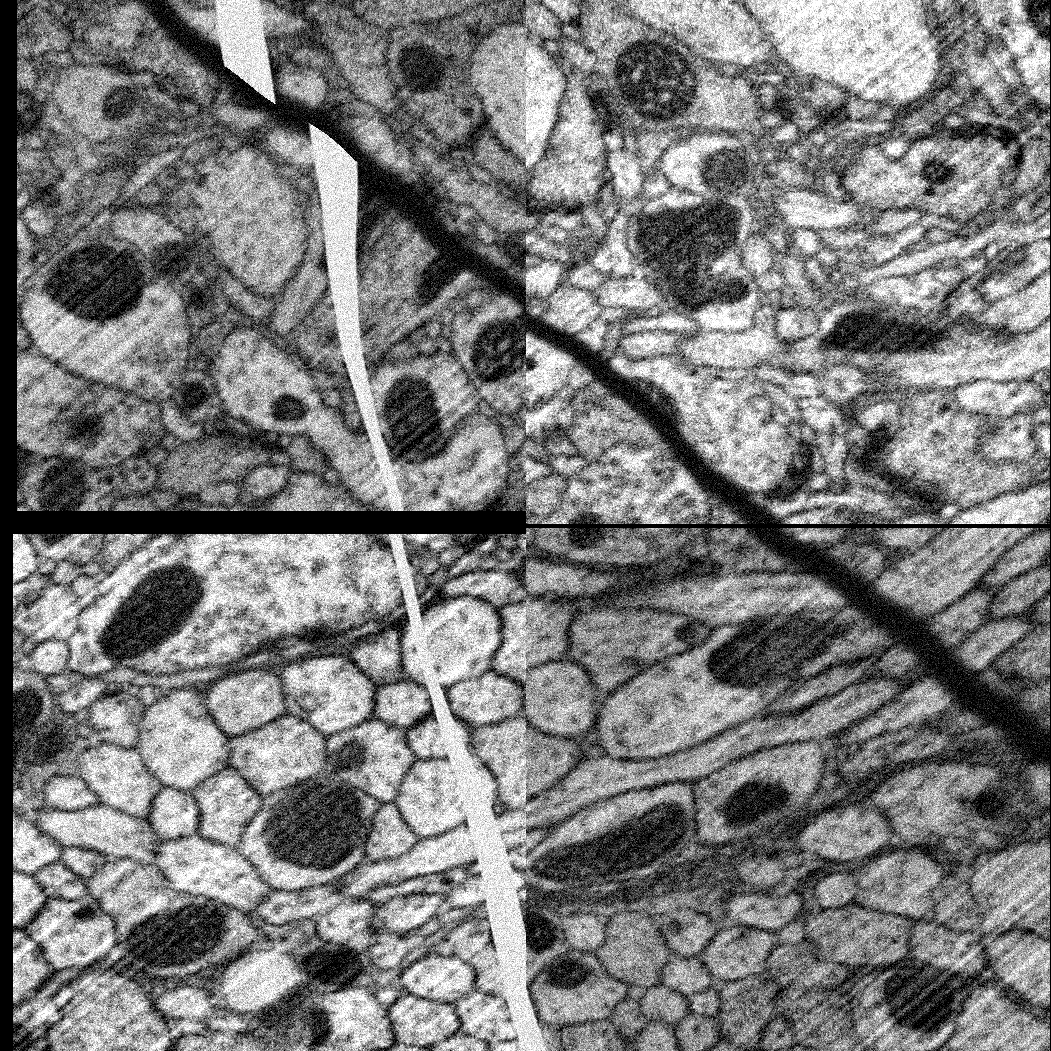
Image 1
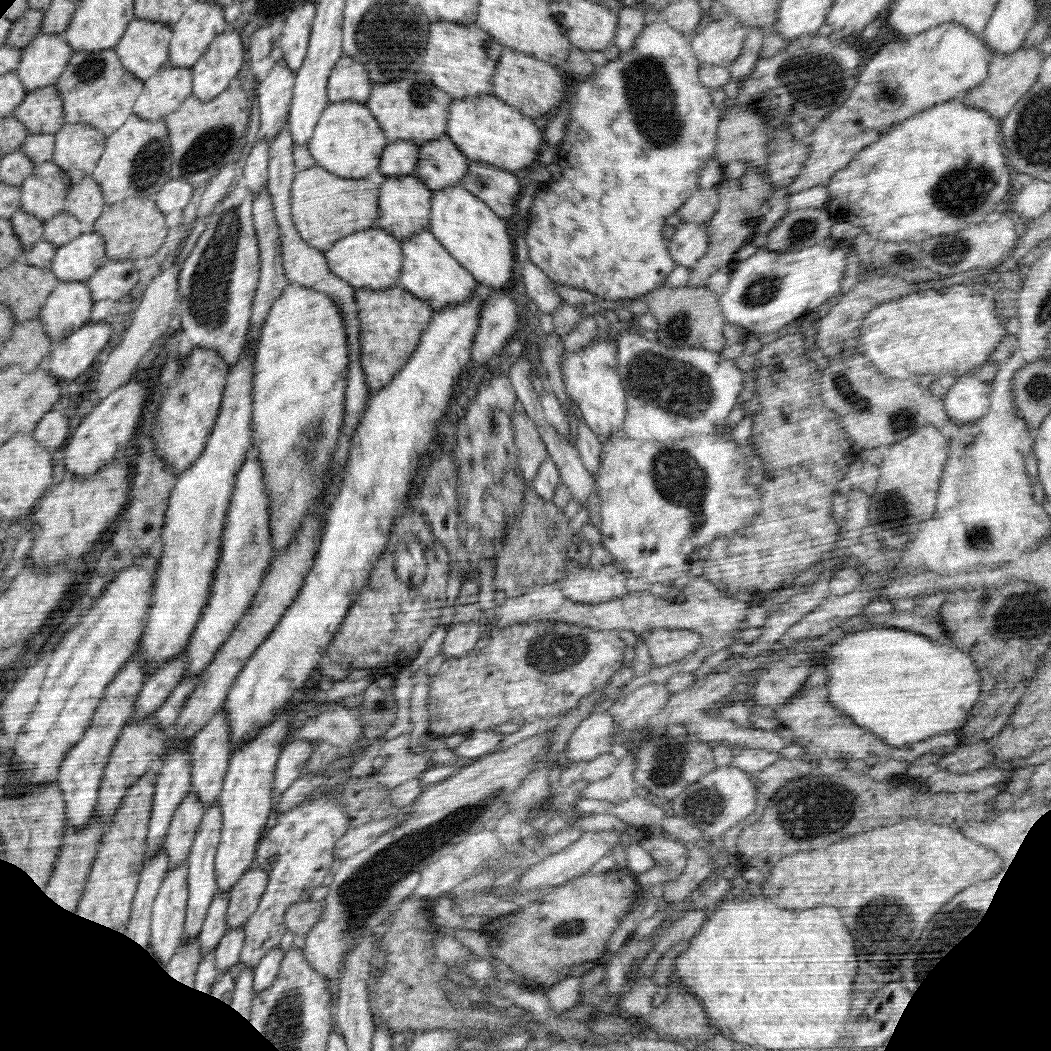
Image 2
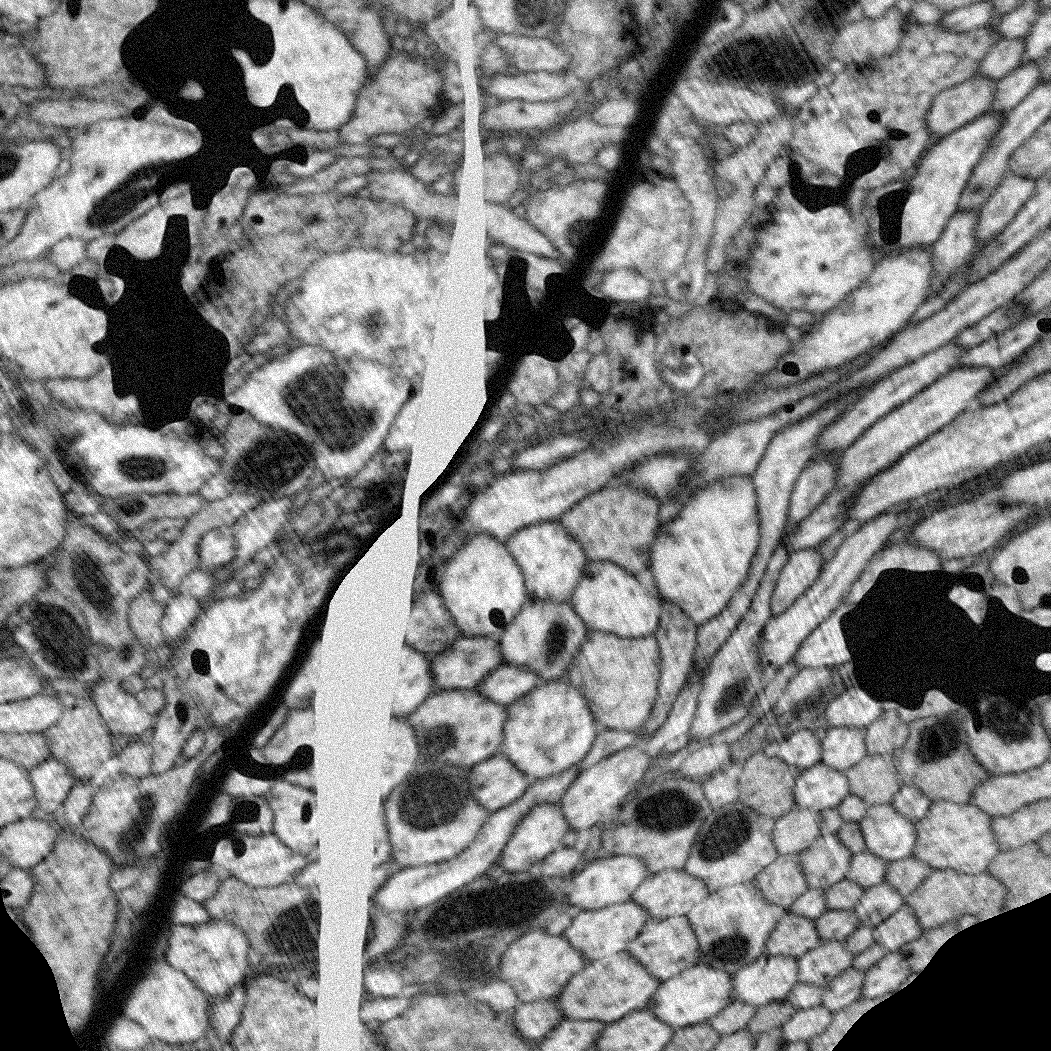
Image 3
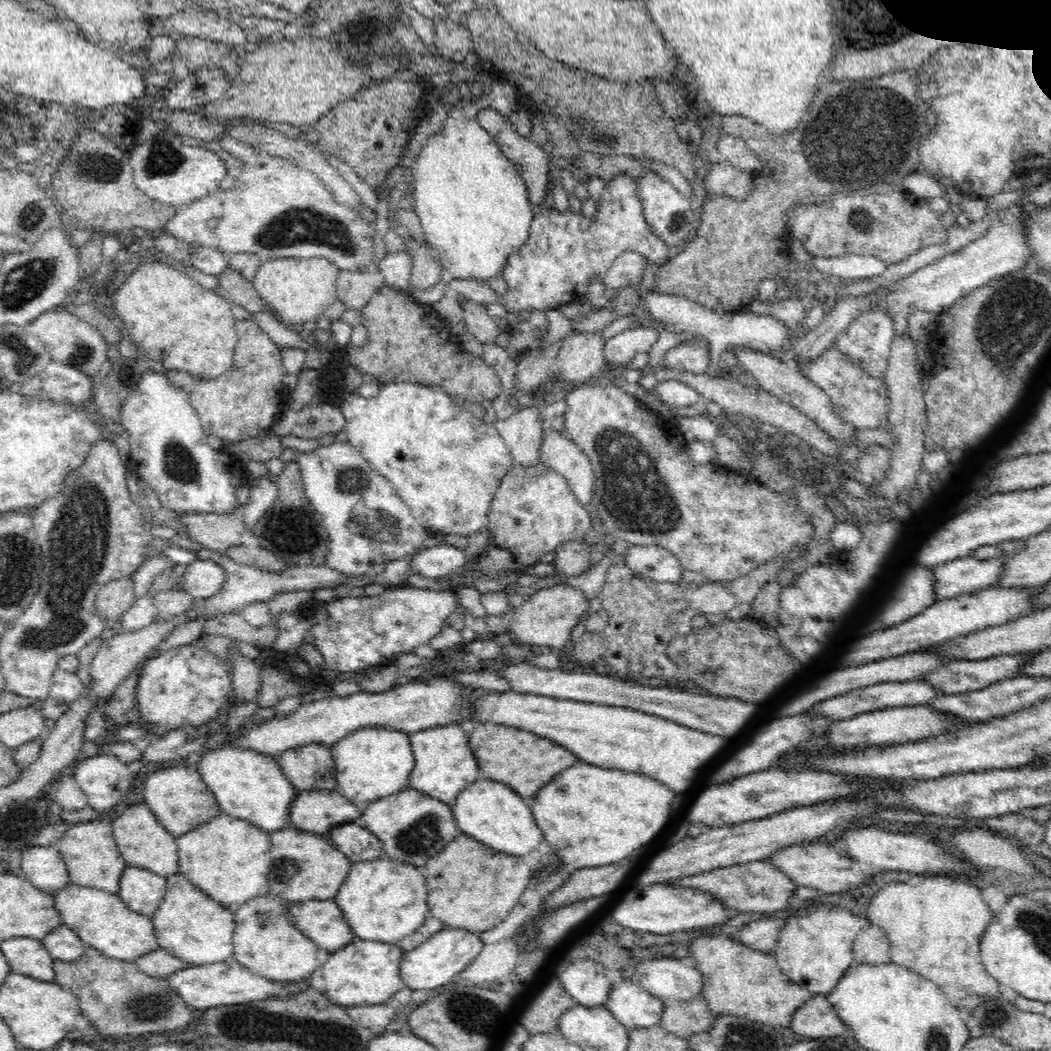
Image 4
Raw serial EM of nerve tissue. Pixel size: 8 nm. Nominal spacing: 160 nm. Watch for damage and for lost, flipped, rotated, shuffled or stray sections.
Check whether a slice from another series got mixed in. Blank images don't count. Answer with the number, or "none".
none

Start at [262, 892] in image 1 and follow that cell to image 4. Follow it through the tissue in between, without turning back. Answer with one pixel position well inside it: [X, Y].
[101, 919]

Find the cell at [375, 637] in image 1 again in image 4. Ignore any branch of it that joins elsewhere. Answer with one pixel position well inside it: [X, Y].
[311, 768]

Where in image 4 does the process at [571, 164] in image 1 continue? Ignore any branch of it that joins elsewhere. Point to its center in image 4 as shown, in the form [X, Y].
[532, 162]

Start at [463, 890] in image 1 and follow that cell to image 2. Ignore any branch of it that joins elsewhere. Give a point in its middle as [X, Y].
[255, 173]

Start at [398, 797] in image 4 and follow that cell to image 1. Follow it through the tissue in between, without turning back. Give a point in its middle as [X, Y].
[491, 698]

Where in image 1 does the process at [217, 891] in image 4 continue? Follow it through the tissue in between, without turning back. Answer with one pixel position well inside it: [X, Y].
[283, 753]

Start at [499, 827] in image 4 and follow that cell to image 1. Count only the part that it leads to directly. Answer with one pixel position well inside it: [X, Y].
[555, 697]

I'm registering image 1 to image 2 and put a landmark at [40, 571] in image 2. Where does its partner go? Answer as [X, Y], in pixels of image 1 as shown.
[969, 793]

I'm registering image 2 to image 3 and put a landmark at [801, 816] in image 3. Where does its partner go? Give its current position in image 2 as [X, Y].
[92, 216]

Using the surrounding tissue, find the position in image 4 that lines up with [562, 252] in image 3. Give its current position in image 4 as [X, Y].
[590, 457]

